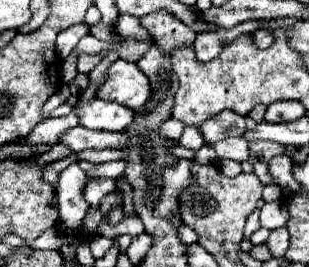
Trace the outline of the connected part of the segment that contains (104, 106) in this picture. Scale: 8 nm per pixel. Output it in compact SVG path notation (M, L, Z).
M93 99L91 103L79 103L77 111L81 117L81 125L87 129L121 131L135 121L135 111L115 101Z

